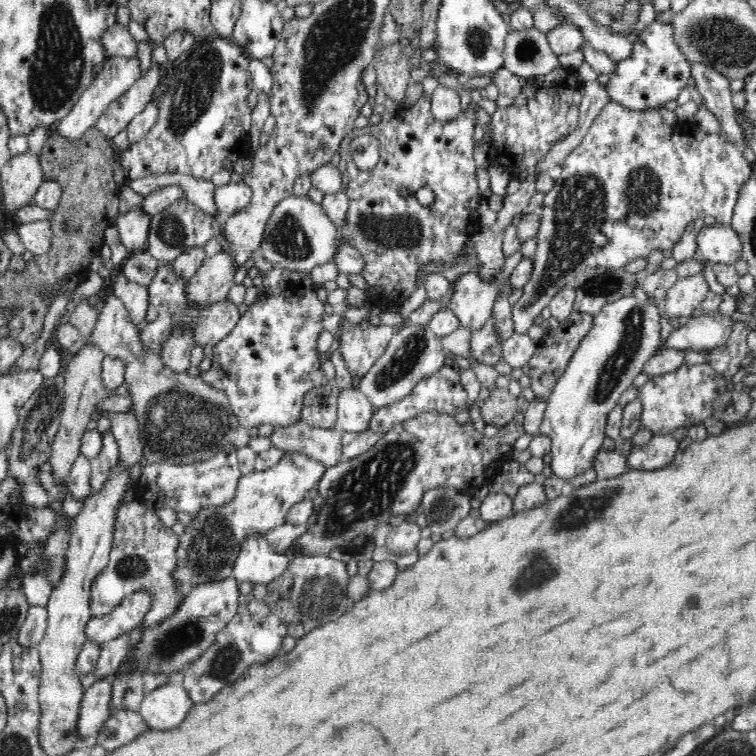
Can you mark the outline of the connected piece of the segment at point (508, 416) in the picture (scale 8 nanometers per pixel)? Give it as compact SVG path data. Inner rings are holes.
M491 388L490 394L483 403L480 410L486 423L495 424L502 428L507 425L518 412L518 399L508 391L508 388Z

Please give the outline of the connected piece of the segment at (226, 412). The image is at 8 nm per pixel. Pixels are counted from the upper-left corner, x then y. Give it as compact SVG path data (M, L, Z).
M108 292L104 308L98 310L98 322L92 334L86 338L79 337L76 344L65 352L75 355L86 344L124 363L125 390L133 400L134 415L139 424L143 463L201 463L229 445L237 450L248 447L251 434L234 414L228 395L200 377L168 368L161 353L146 347L140 339L140 329L131 322L128 309L112 292Z

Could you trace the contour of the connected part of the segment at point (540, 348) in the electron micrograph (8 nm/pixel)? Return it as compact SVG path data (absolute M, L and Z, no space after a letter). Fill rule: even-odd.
M573 309L569 315L556 328L548 328L542 338L535 342L536 350L534 356L522 367L524 374L530 376L530 386L534 388L536 396L548 398L554 390L556 381L564 372L567 362L576 350L580 339L592 326L593 316L590 313Z

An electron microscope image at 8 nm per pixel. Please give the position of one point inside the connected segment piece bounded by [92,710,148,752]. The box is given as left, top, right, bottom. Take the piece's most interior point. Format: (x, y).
(123, 727)

